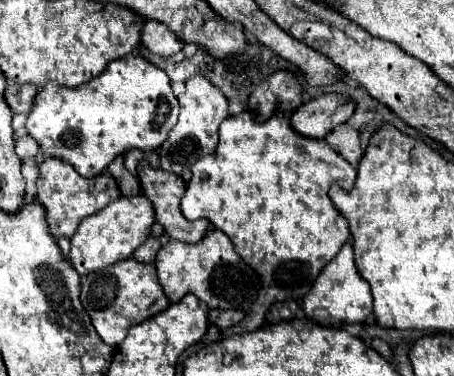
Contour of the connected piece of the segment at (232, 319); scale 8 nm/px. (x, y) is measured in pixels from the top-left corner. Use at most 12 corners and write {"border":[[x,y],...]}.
{"border":[[210,310],[210,324],[224,332],[242,322],[240,310]]}

